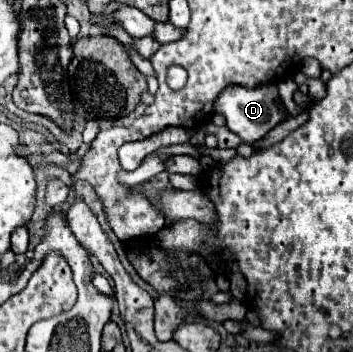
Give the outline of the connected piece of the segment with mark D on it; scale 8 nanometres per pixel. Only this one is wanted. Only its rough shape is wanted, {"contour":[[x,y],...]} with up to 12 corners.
{"contour":[[274,84],[228,86],[214,112],[256,142],[282,120]]}

